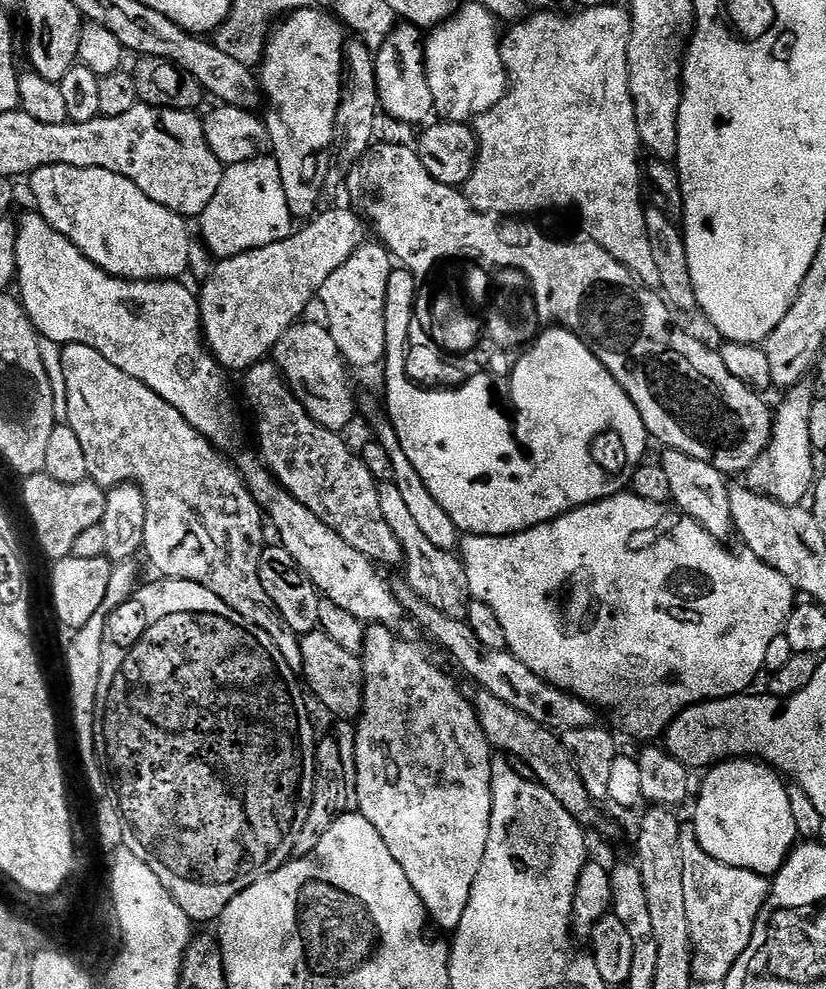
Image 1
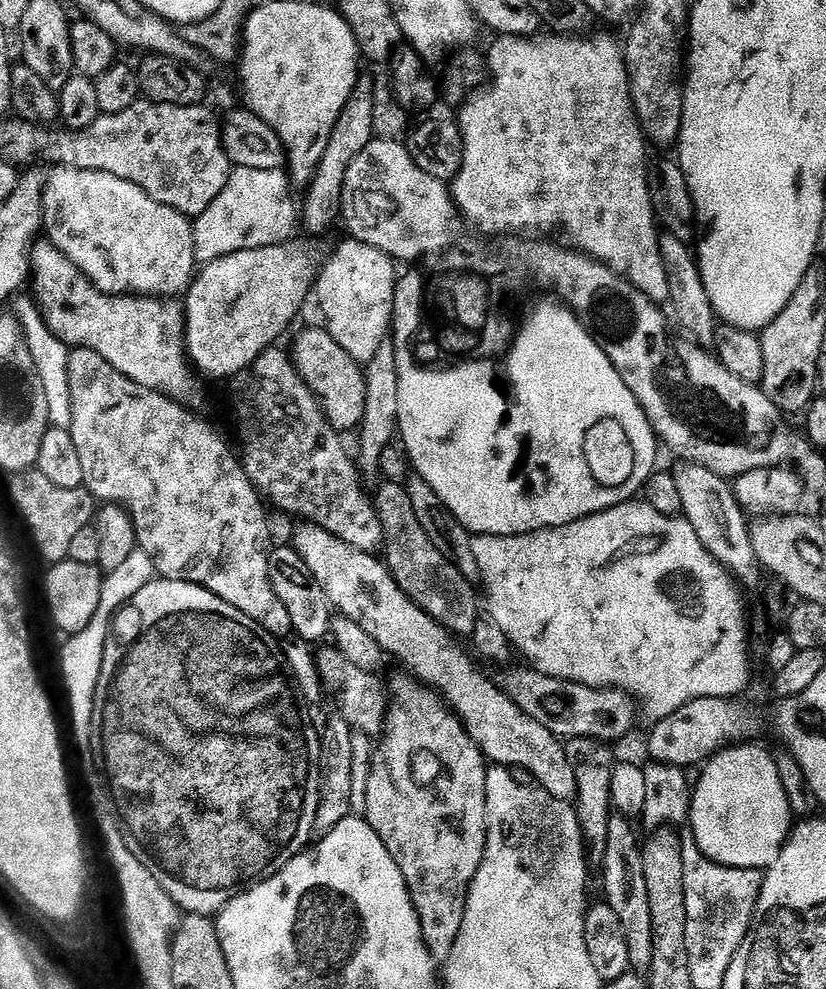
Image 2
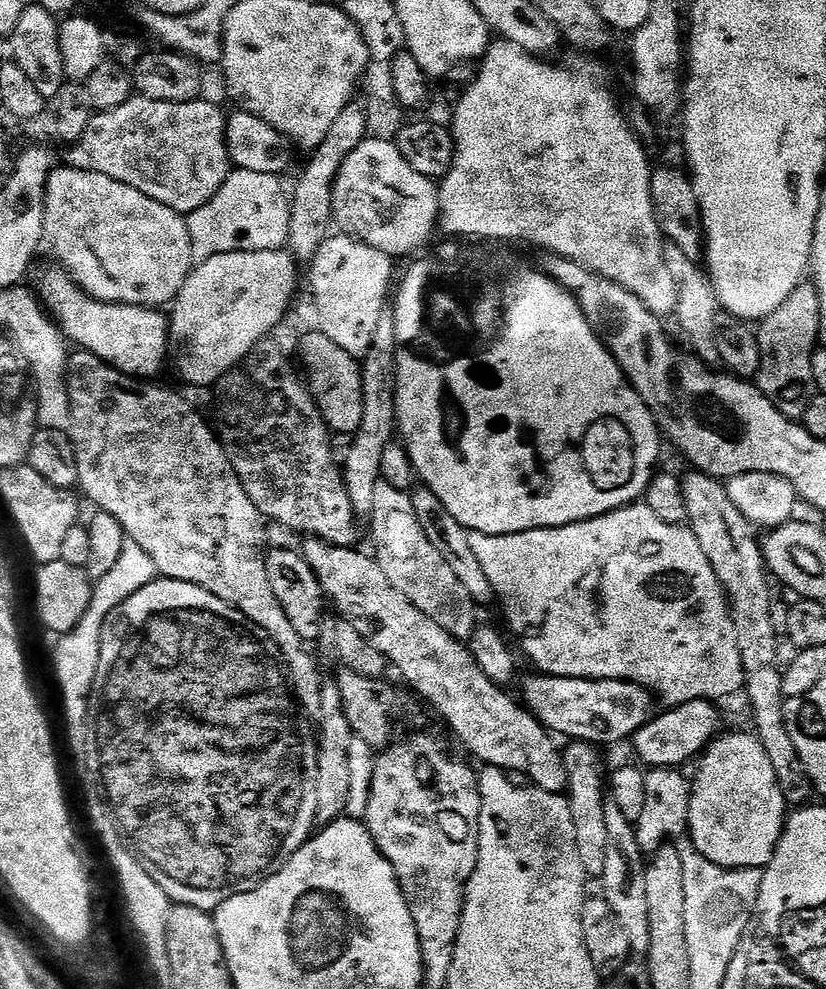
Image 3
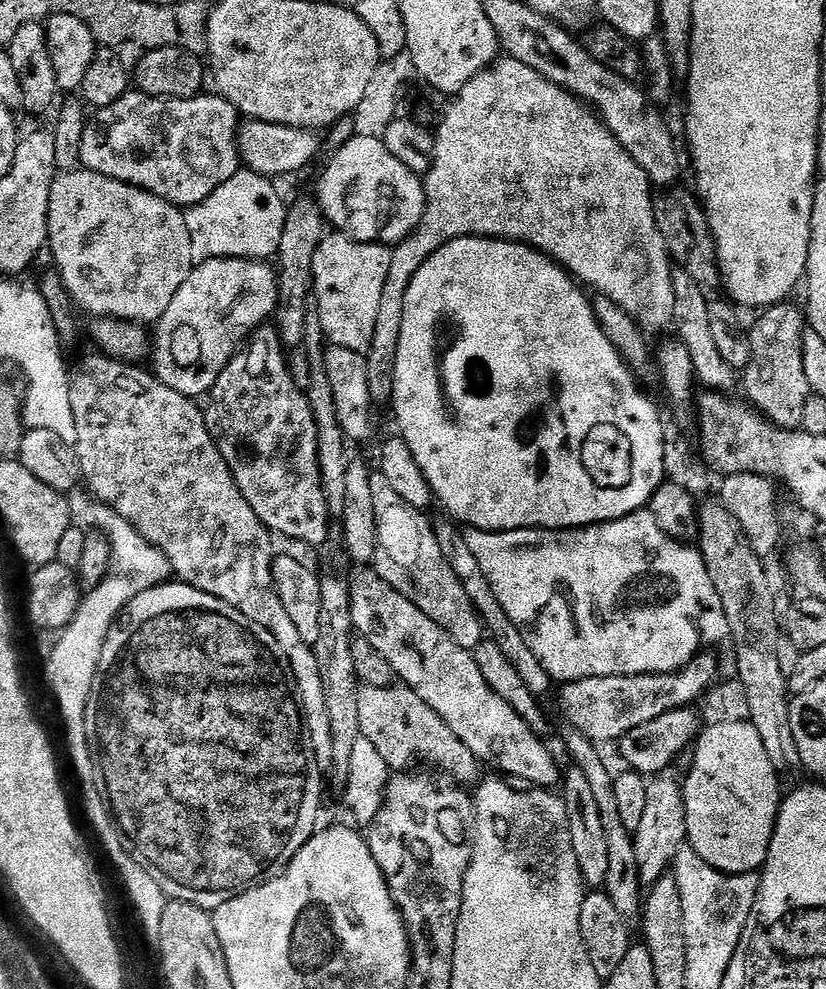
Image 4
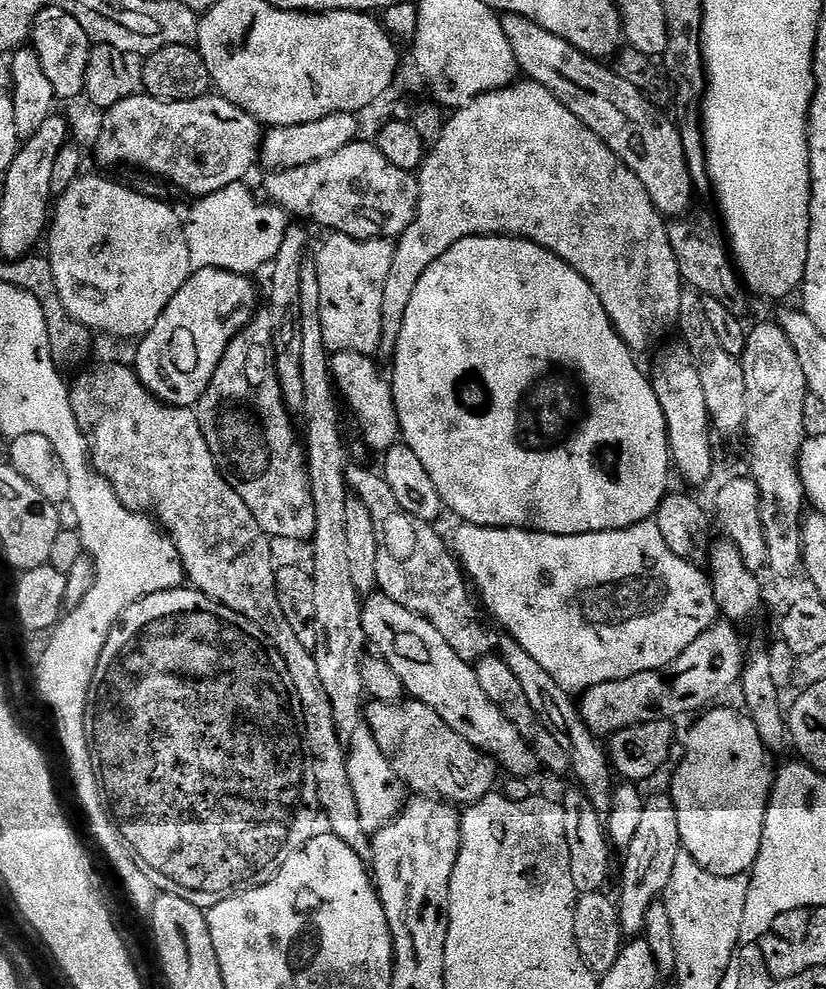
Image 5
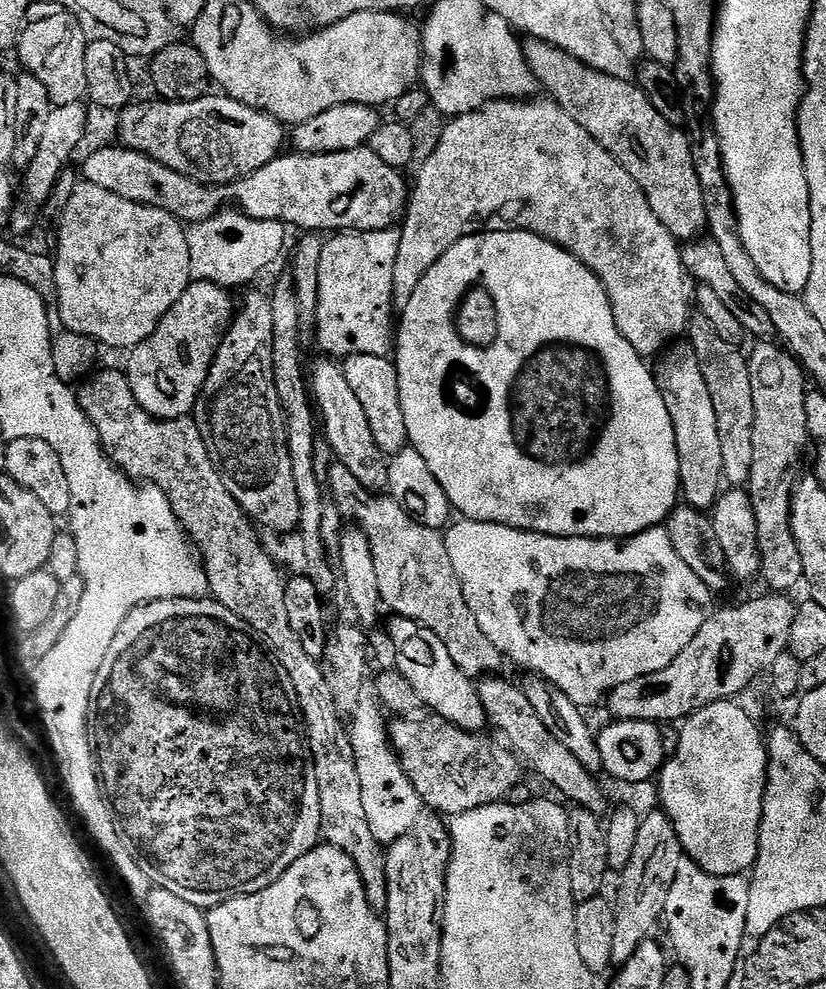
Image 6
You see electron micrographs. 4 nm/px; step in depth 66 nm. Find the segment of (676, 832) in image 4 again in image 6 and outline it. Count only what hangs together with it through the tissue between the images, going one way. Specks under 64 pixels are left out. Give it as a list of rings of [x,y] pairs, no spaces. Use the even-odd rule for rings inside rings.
[[[655,810],[645,815],[638,826],[638,839],[634,845],[634,854],[630,862],[619,873],[620,889],[614,897],[614,948],[613,965],[627,962],[630,954],[638,950],[643,940],[649,939],[661,923],[666,910],[666,898],[670,898],[670,886],[674,886],[674,877],[678,875],[678,862],[685,856],[672,820],[663,811]]]

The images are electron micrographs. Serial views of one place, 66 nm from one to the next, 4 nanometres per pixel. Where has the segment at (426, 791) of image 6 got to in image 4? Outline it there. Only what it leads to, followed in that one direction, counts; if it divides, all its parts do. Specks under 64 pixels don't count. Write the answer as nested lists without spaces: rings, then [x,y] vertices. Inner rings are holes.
[[[403,686],[361,687],[358,691],[358,726],[360,735],[382,754],[393,773],[411,769],[419,765],[416,764],[419,760],[425,760],[428,763],[425,765],[447,774],[460,786],[476,786],[482,779],[481,762],[470,746],[466,746],[466,742],[462,742],[462,738],[458,738],[458,734],[454,734],[454,730],[450,730],[450,726],[414,694],[414,690]]]

